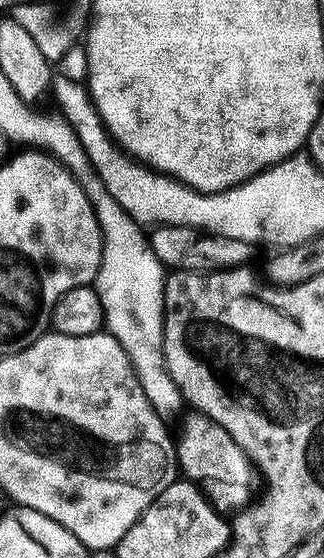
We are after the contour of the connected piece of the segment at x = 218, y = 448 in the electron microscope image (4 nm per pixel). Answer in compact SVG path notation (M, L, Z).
M192 410L189 413L180 424L180 436L178 432L174 440L179 471L197 485L208 484L207 491L217 509L242 508L249 499L248 486L251 476L254 476L248 455L238 446L238 442L234 442L234 438L230 438L230 434L226 434L226 430L222 430L222 426L218 426L218 422L203 412Z

